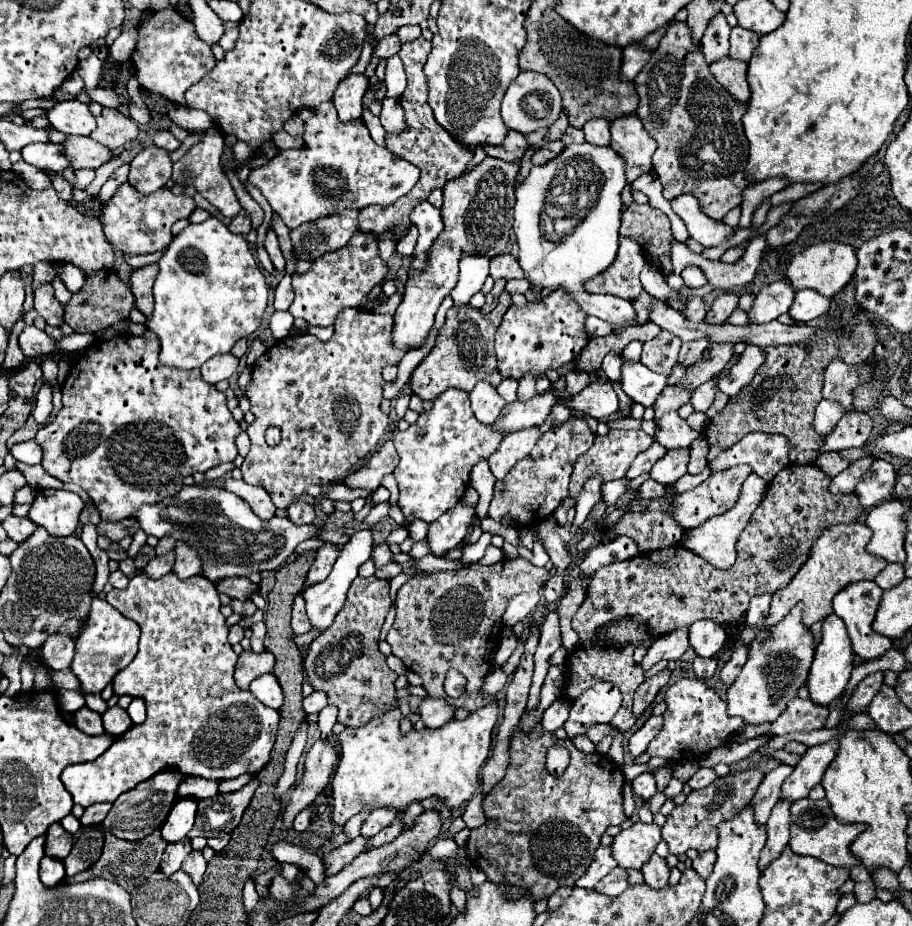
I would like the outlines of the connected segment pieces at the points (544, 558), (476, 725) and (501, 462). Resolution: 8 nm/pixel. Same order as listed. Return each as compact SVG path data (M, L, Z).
M535 532L535 548L533 548L533 558L529 560L533 566L545 566L547 562L549 562L549 556L547 556L547 552L545 552L545 548L541 546L541 542L539 542L539 536L537 536L537 532Z
M495 702L479 708L465 720L451 720L439 730L423 728L401 734L401 716L397 716L397 708L393 708L369 720L363 728L345 728L333 734L331 738L339 750L339 762L331 782L333 822L343 826L367 806L371 810L395 808L403 812L411 802L425 798L437 798L451 810L463 806L477 792L479 768L489 758L497 714L499 708Z
M527 428L521 432L513 432L511 436L505 436L497 448L497 452L489 458L491 472L497 480L503 480L505 474L521 460L525 458L535 442L539 440L539 428Z

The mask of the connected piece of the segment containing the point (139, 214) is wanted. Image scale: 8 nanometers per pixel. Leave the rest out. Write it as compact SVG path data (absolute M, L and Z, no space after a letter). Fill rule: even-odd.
M125 182L123 186L119 186L111 202L103 206L99 220L103 224L107 240L115 248L119 248L123 254L151 254L151 252L167 248L167 244L173 240L171 226L177 220L189 218L193 210L195 210L193 198L175 196L167 188L161 188L159 192L145 196L145 194L135 192L135 188L131 188Z

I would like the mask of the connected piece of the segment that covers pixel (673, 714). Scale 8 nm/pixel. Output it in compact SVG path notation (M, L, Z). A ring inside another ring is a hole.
M681 678L669 690L665 692L667 710L663 714L665 726L659 732L659 736L649 744L647 754L649 756L661 756L667 762L685 762L685 760L697 760L703 754L711 752L713 748L719 748L729 742L731 734L743 724L739 718L731 718L727 714L725 702L717 696L717 692L709 686L705 686L701 680Z

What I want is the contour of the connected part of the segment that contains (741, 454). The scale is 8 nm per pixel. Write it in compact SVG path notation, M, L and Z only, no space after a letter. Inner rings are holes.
M753 432L711 460L709 468L711 472L721 472L737 464L749 464L755 474L771 482L789 464L789 450L791 446L783 436Z

